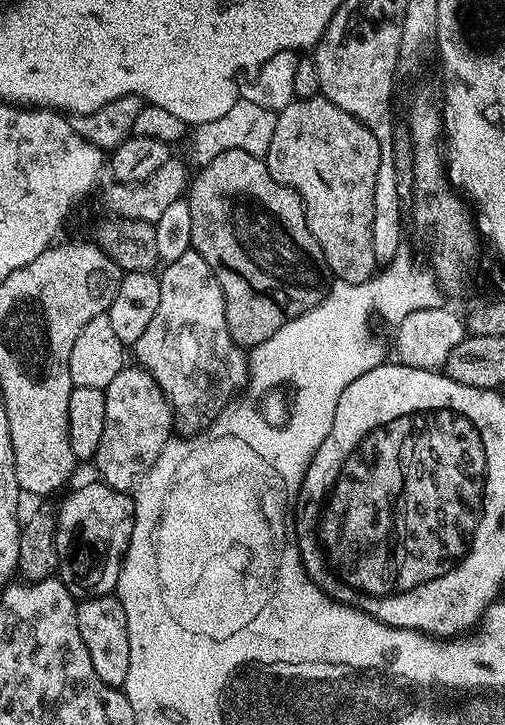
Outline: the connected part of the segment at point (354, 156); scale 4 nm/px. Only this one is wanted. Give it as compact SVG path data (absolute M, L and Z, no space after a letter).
M322 94L309 100L295 99L290 106L286 106L277 115L274 138L270 138L270 150L266 157L266 163L270 174L274 174L274 178L278 178L278 182L287 184L302 198L304 213L306 214L306 226L310 226L310 234L314 234L314 238L318 238L318 246L322 246L322 254L326 258L329 273L336 280L341 280L347 284L364 283L375 276L378 265L374 258L372 230L374 230L374 182L378 182L378 141L374 138L374 134L370 134L370 130L366 130L366 126L362 126L362 122L358 122L358 118L346 114L346 110L334 106L334 102L330 102Z

